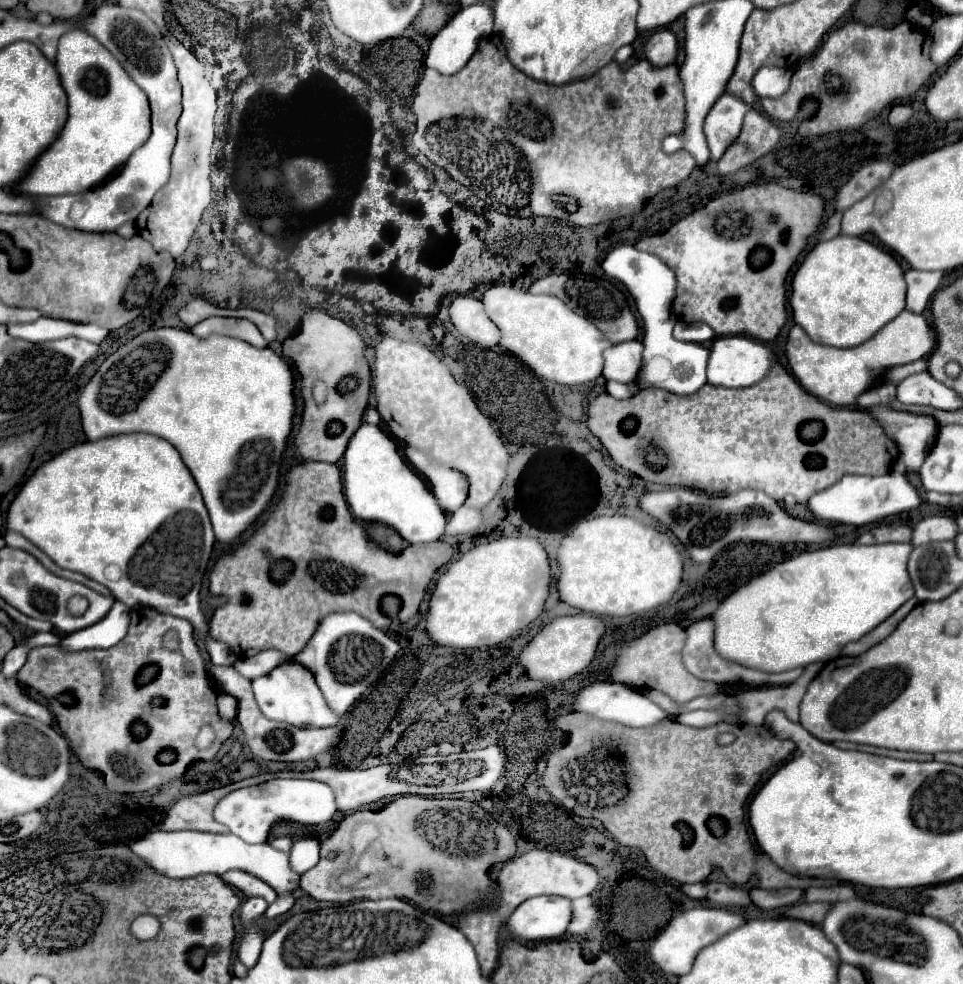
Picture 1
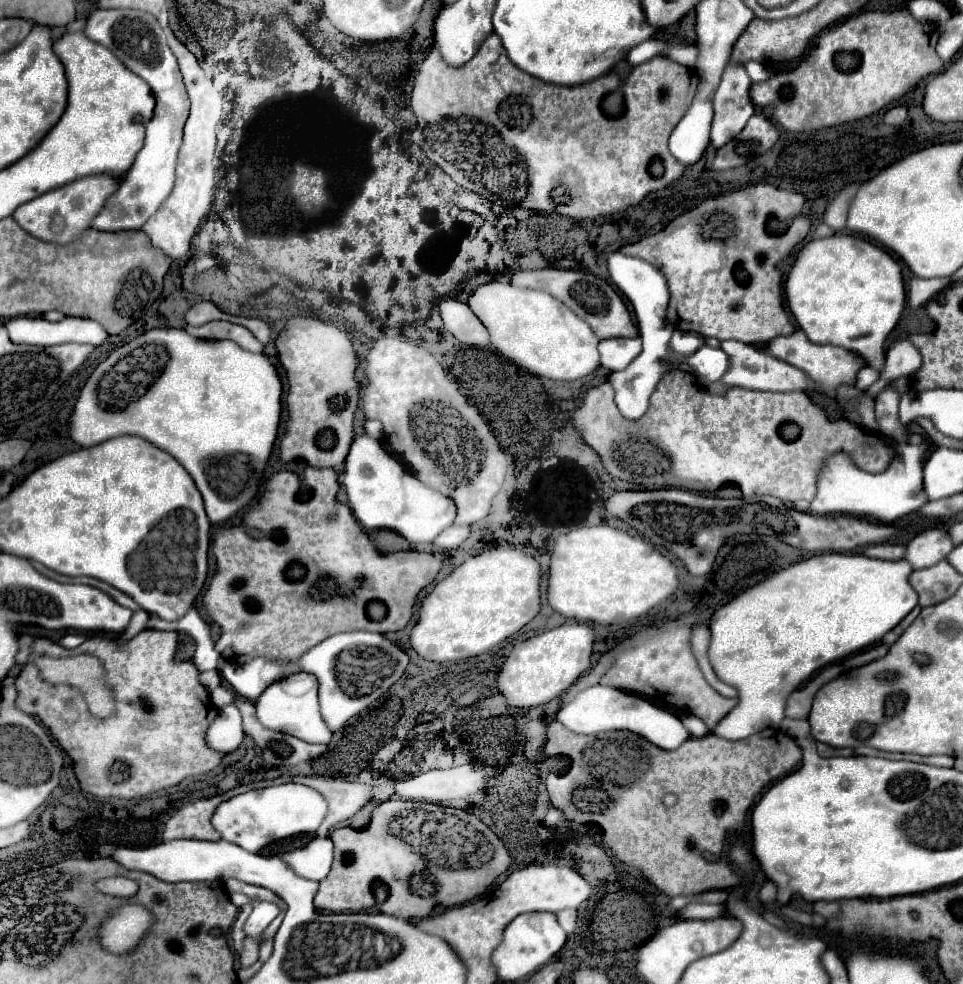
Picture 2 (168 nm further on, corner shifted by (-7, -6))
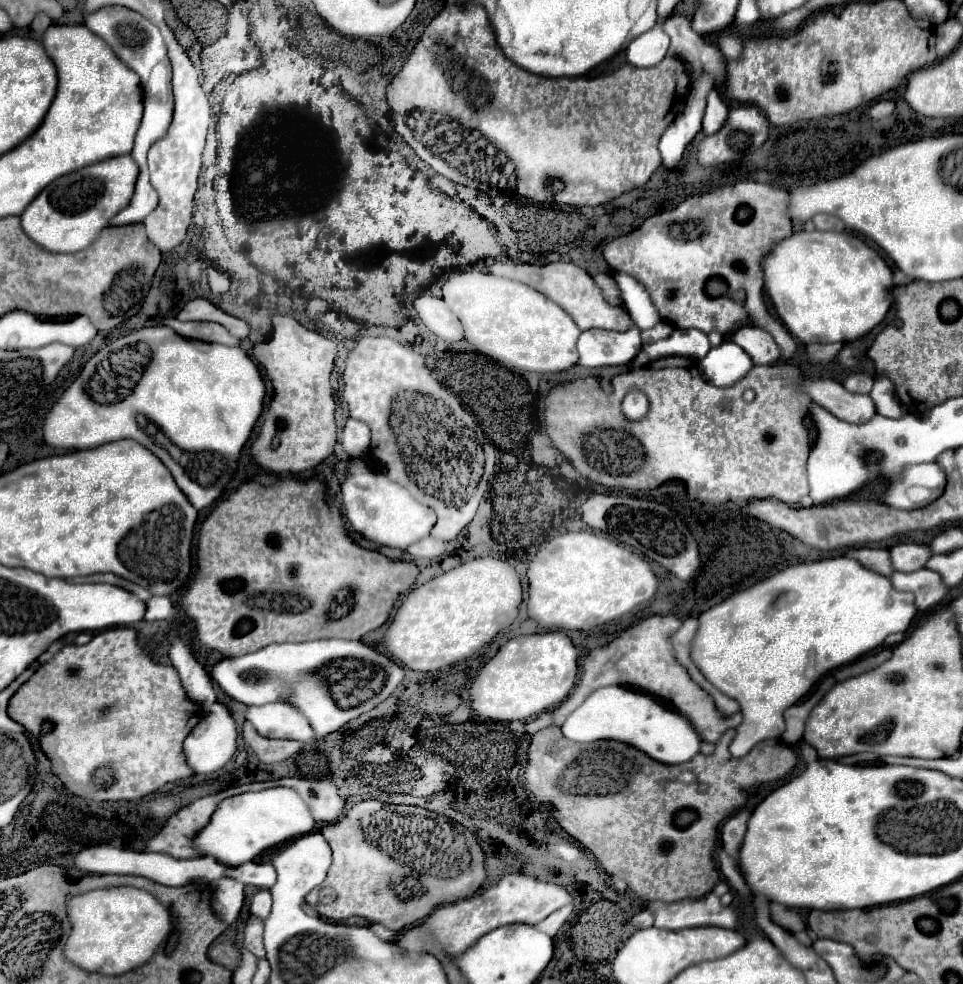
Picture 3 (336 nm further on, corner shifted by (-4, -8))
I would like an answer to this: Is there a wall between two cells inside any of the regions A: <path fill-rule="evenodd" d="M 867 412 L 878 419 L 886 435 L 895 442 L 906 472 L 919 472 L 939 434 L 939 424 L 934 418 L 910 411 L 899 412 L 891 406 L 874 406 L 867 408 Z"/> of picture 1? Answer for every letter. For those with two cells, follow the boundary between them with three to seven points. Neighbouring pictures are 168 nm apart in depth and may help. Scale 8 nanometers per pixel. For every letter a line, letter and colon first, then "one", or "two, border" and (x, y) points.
A: one

